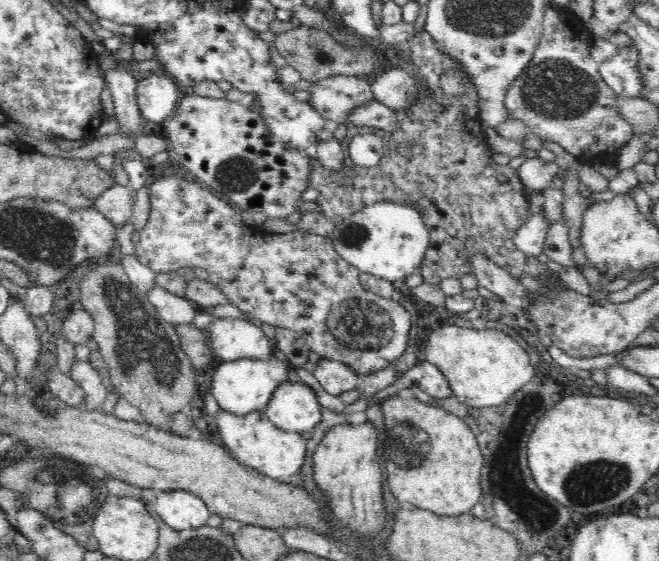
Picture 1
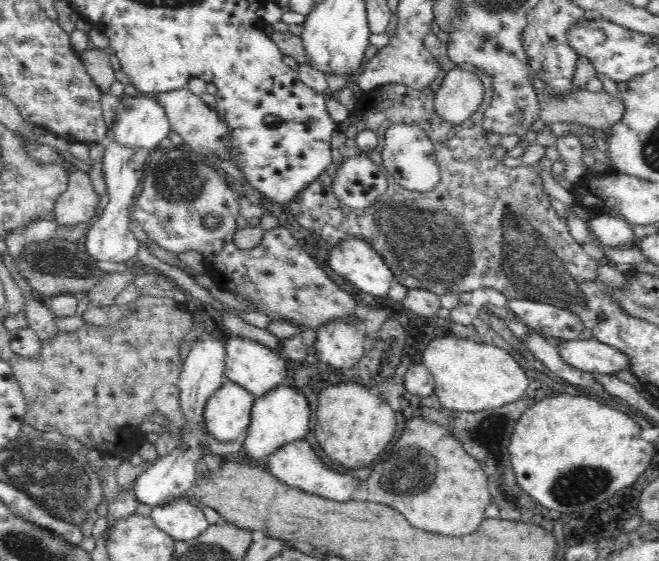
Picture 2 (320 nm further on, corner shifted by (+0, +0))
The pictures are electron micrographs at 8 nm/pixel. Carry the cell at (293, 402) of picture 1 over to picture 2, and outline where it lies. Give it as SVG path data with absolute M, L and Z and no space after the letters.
M290 385L274 387L268 394L255 398L251 408L249 429L244 435L242 452L246 458L252 460L266 459L274 450L278 450L284 443L304 439L309 433L311 408L302 390Z

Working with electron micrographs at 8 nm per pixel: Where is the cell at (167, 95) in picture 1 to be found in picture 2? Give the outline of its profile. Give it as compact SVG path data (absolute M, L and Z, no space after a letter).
M127 96L119 101L112 134L120 146L150 151L159 146L170 130L166 111L155 98Z

